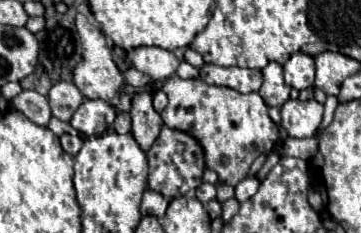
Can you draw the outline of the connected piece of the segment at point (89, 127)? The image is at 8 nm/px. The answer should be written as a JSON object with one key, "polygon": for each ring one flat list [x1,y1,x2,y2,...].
{"polygon":[[93,99,93,101,83,101,81,107,73,113,73,119,71,119,71,125,91,137,91,135,101,135,105,133,115,121,115,107,109,105,107,101,101,101,101,99]]}

